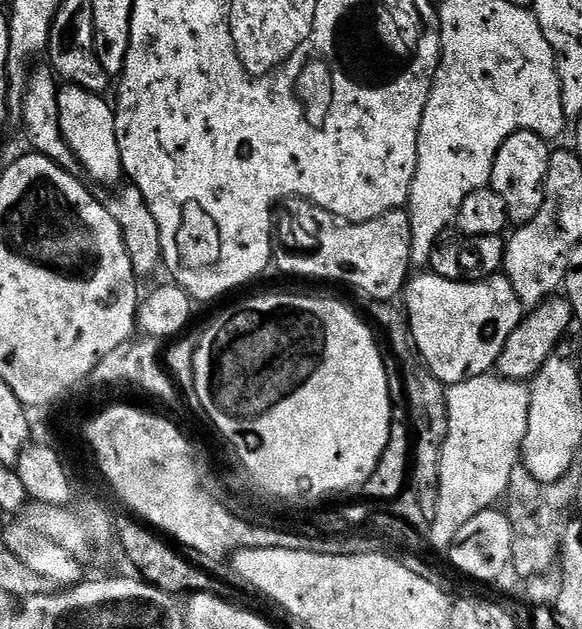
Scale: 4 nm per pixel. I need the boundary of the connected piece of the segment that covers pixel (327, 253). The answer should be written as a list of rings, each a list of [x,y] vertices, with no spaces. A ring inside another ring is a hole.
[[[300,202],[289,204],[292,205],[288,208],[289,216],[284,220],[285,230],[292,232],[296,228],[297,238],[304,244],[316,244],[316,249],[311,252],[308,248],[296,248],[295,242],[288,240],[281,248],[279,245],[275,253],[275,267],[293,272],[296,276],[317,276],[320,280],[349,284],[365,292],[369,301],[392,302],[403,293],[414,268],[412,231],[407,211],[387,212],[361,224],[343,224],[321,208],[305,207]]]

